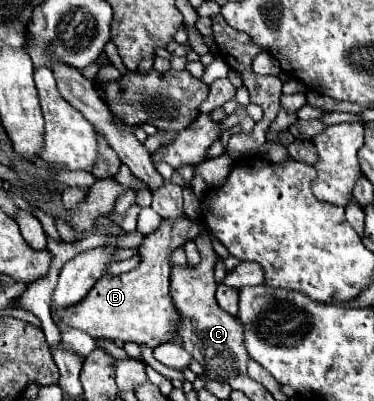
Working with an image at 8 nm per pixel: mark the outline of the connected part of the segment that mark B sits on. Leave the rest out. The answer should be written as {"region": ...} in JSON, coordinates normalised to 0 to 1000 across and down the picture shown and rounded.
{"region":[[[444,546],[422,576],[390,586],[369,616],[374,661],[326,686],[278,686],[251,721],[203,761],[171,766],[150,781],[176,815],[214,820],[251,845],[358,850],[396,865],[417,865],[465,840],[465,810],[476,781],[455,751],[455,631],[519,596],[535,581],[535,561],[508,546]]]}

